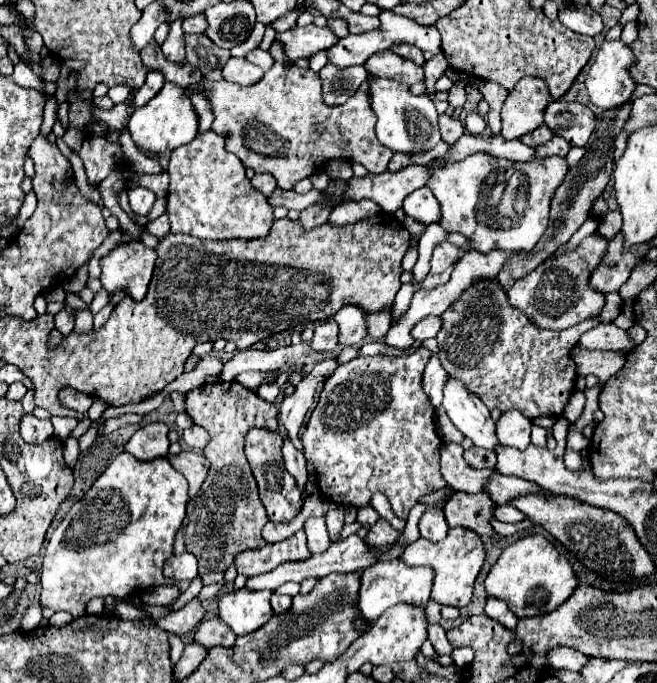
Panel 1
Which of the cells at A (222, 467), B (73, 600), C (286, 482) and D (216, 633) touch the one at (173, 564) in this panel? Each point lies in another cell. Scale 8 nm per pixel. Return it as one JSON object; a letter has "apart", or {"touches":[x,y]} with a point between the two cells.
{"A":{"touches":[193,555]},"B":{"touches":[164,573]},"C":"apart","D":"apart"}

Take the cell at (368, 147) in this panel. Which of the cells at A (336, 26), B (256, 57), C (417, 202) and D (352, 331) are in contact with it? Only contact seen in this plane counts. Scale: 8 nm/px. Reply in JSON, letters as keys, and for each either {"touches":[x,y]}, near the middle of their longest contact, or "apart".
{"A":"apart","B":{"touches":[273,60]},"C":"apart","D":"apart"}

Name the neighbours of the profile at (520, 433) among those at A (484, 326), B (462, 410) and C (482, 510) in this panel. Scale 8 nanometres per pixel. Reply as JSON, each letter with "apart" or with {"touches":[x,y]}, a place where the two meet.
{"A":{"touches":[519,411]},"B":{"touches":[495,433]},"C":"apart"}

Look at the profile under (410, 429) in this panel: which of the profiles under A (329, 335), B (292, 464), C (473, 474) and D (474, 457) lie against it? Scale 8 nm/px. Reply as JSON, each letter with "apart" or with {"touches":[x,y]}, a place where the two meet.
{"A":"apart","B":{"touches":[304,455]},"C":{"touches":[440,465]},"D":"apart"}

